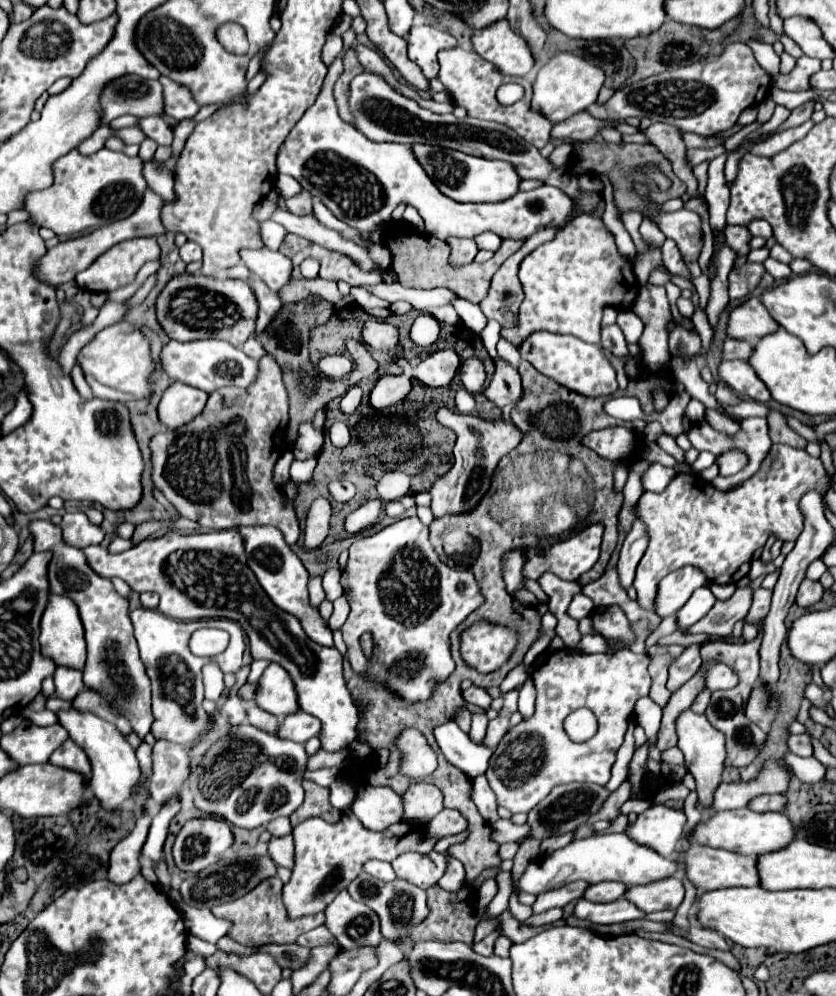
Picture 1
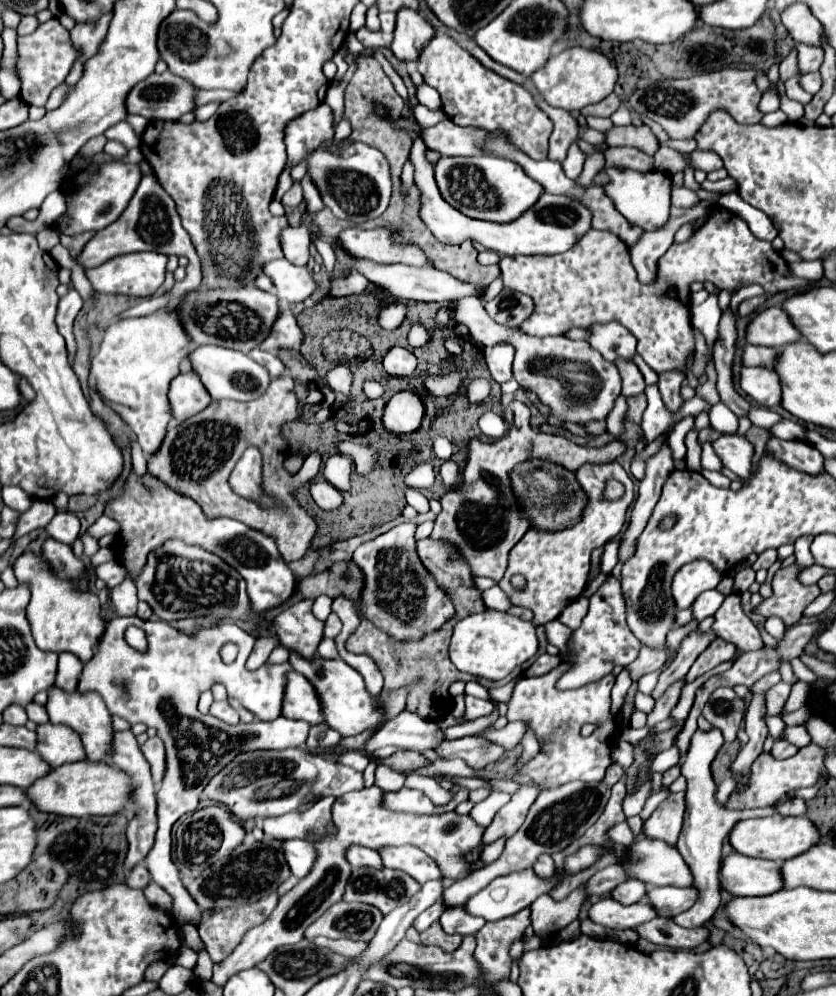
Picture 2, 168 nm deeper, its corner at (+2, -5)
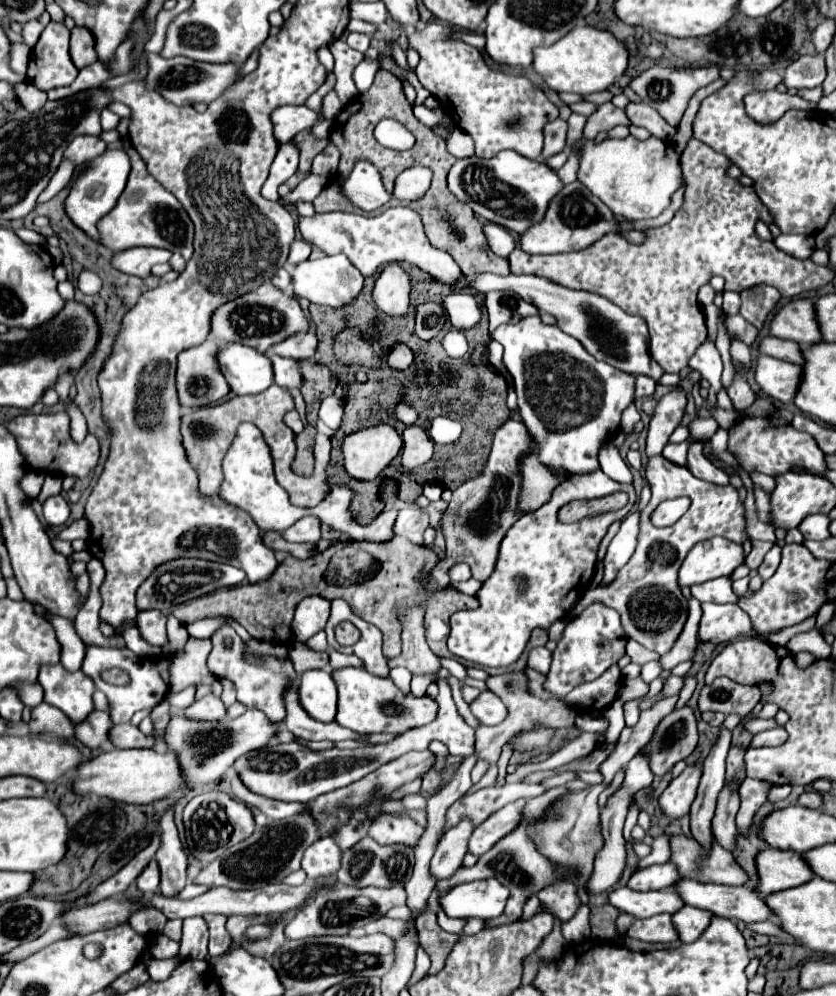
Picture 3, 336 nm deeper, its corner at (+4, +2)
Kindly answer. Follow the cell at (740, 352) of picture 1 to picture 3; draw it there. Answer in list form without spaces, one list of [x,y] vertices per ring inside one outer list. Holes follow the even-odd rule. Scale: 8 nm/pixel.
[[[763,337],[759,341],[759,353],[787,361],[787,363],[795,363],[795,365],[803,363],[801,347],[795,341],[785,341],[785,339],[777,339],[777,337]]]

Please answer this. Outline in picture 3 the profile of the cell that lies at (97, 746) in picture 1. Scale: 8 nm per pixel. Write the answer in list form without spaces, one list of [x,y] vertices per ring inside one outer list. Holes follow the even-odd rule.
[[[61,665],[41,667],[39,683],[45,689],[45,703],[61,709],[73,723],[81,723],[95,709],[95,683],[81,671],[69,673]]]

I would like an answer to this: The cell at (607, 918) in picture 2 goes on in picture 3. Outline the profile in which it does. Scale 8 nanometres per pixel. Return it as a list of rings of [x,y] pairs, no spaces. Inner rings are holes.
[[[629,887],[615,889],[609,893],[609,905],[619,909],[621,913],[633,915],[633,917],[651,917],[659,913],[675,913],[677,909],[683,907],[683,901],[679,899],[677,891],[673,887],[669,889],[659,889],[659,891],[631,891]]]

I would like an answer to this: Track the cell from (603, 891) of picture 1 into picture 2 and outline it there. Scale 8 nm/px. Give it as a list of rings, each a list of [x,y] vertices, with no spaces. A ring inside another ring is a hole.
[[[633,878],[631,882],[623,882],[621,886],[617,886],[611,896],[621,904],[635,904],[647,896],[647,886],[645,882]]]

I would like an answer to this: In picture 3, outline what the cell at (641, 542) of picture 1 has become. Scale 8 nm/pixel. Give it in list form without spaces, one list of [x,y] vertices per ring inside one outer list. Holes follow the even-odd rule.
[[[681,385],[659,399],[655,415],[651,417],[647,429],[647,447],[645,447],[647,457],[655,457],[663,453],[671,433],[683,419],[685,405],[687,405],[687,391]]]

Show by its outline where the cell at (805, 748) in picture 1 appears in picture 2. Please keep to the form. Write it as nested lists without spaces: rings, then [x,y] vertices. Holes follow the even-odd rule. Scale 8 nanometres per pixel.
[[[777,740],[777,742],[773,744],[773,748],[771,748],[771,754],[773,754],[775,758],[789,758],[789,756],[793,756],[797,750],[799,750],[797,746],[793,746],[793,744],[789,744],[789,742],[783,742],[783,740]]]

